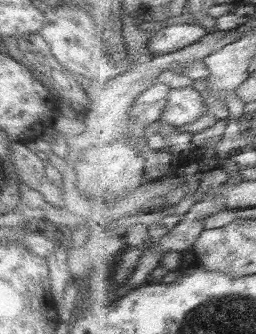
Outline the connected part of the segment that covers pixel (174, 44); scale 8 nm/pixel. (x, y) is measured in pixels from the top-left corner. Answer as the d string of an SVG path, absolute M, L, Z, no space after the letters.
M171 25L161 29L154 37L150 36L148 44L155 55L172 53L196 43L207 33L208 31L200 25Z

